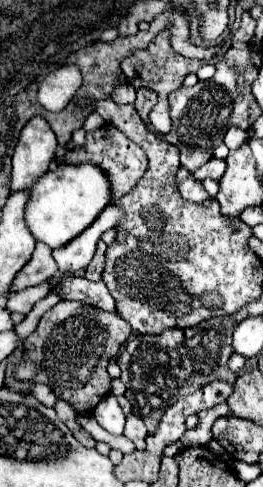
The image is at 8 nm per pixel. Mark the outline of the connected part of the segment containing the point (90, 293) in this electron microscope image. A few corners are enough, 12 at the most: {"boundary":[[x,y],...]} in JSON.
{"boundary":[[62,276],[52,288],[62,300],[114,310],[106,284]]}

